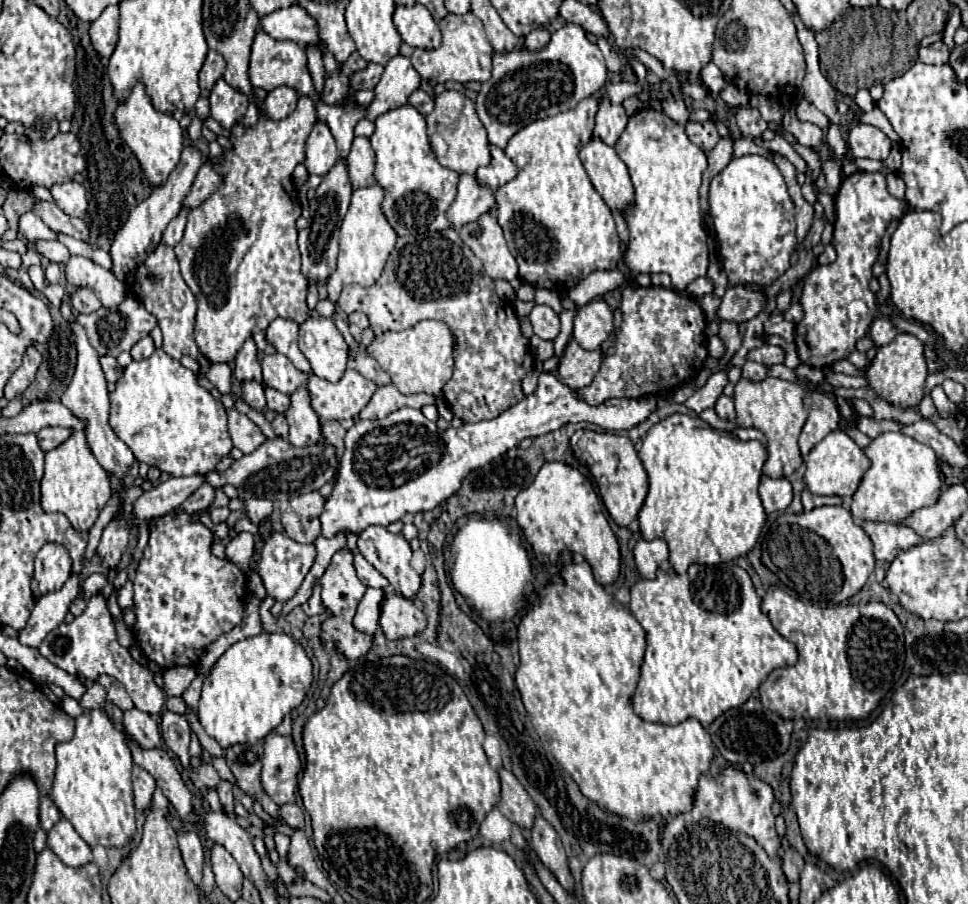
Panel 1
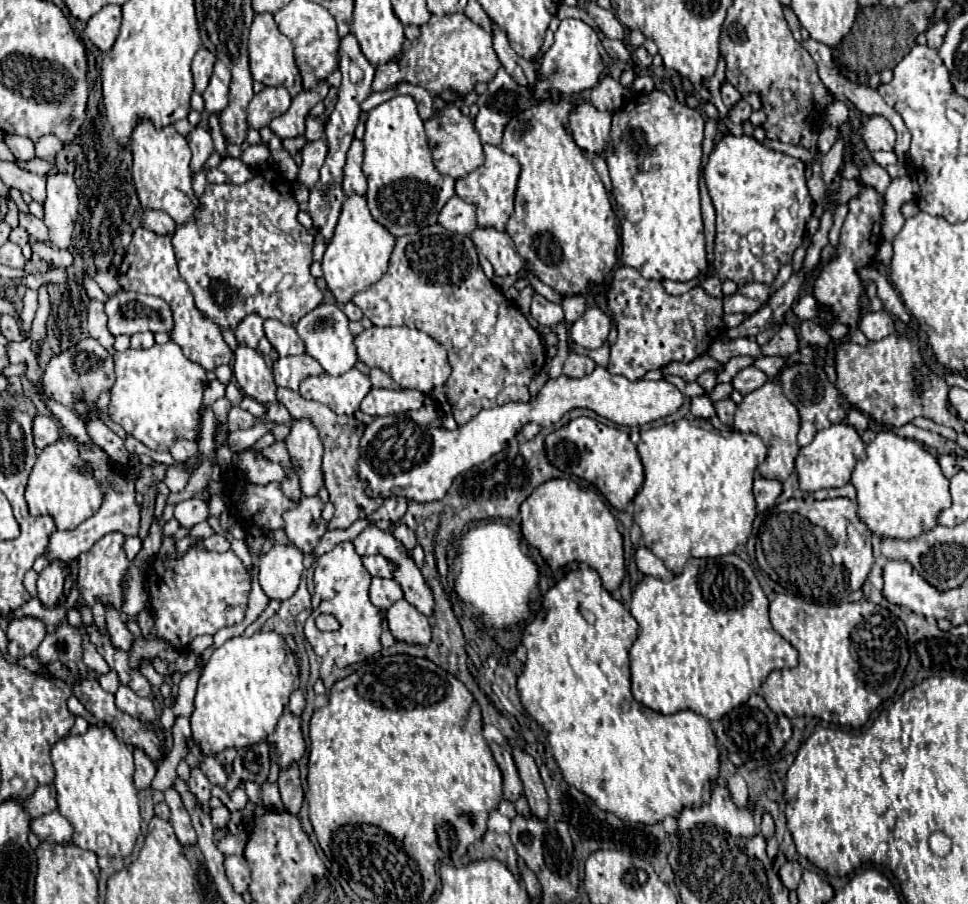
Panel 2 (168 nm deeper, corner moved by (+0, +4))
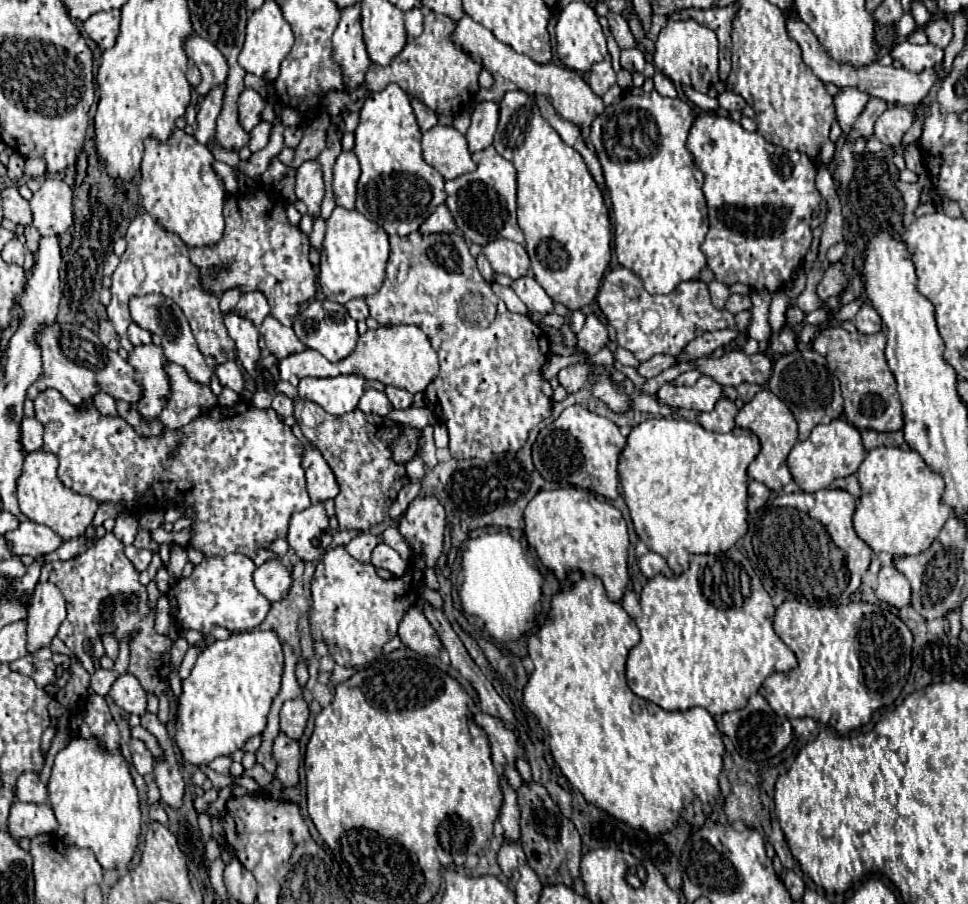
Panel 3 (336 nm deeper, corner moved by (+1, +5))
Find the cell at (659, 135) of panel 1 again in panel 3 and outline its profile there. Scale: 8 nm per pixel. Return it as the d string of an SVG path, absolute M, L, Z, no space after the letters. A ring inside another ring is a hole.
M632 88L624 94L620 104L606 106L604 114L592 122L590 130L590 140L602 164L614 210L614 252L622 266L642 278L650 294L670 294L680 282L698 280L700 270L706 266L706 256L700 248L708 232L708 210L702 194L704 176L686 146L692 124L692 108L684 100L660 96L656 90L646 94L642 88Z

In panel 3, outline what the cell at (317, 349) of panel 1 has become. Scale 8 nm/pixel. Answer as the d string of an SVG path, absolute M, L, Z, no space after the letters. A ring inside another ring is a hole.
M330 300L308 302L308 306L300 310L300 314L294 322L294 332L308 348L320 352L330 362L340 362L342 358L350 356L354 352L354 346L358 340L356 322L350 318L350 314L346 312L346 308L342 304L330 302Z

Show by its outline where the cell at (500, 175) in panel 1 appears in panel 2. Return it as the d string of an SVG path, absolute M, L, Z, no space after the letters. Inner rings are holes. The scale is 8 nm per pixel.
M483 145L485 163L469 173L463 179L455 181L455 195L459 195L465 203L475 205L475 217L479 227L493 227L497 231L507 231L507 219L511 217L515 203L515 189L519 179L519 161L507 153L503 153L495 145Z

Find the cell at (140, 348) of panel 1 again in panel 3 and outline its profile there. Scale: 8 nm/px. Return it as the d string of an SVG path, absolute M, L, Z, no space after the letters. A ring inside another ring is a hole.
M130 324L128 328L128 338L134 346L140 346L140 344L150 344L152 342L152 334L148 330L142 330L140 326L136 324Z

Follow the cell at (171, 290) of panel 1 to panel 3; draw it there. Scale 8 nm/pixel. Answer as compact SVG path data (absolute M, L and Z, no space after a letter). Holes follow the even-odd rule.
M140 214L130 222L130 228L126 232L126 242L128 248L126 252L120 256L120 264L112 274L112 302L108 304L108 318L112 320L114 329L120 336L120 346L130 352L132 344L126 332L131 324L131 316L128 308L128 300L132 298L132 294L148 294L148 292L160 292L168 298L172 298L182 312L188 318L188 324L192 328L192 334L196 338L198 350L202 352L202 356L214 356L218 364L234 360L236 358L236 350L234 350L234 342L232 338L226 334L226 326L224 326L224 318L220 314L218 302L220 296L214 294L206 294L200 286L200 278L198 278L198 270L192 266L192 262L188 260L188 248L186 244L170 230L166 230L164 226L160 226L150 214Z

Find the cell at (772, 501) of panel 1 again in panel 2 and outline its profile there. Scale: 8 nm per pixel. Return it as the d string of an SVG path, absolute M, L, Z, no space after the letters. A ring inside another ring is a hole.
M755 479L753 483L753 493L755 493L755 501L757 501L757 509L759 513L767 511L769 507L775 505L775 499L781 495L783 491L783 485L775 479Z

